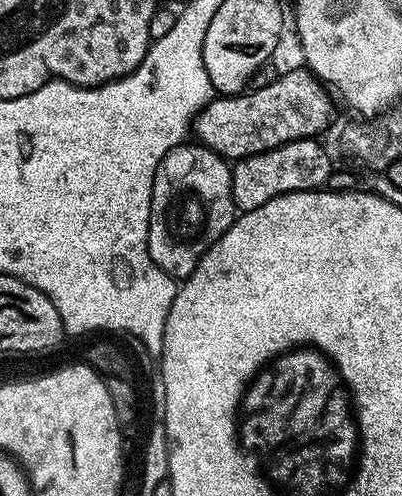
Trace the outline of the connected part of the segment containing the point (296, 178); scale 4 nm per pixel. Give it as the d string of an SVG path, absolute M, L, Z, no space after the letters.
M302 138L248 158L240 158L231 166L233 200L240 211L261 208L269 200L289 192L317 190L328 185L331 158L314 138Z

